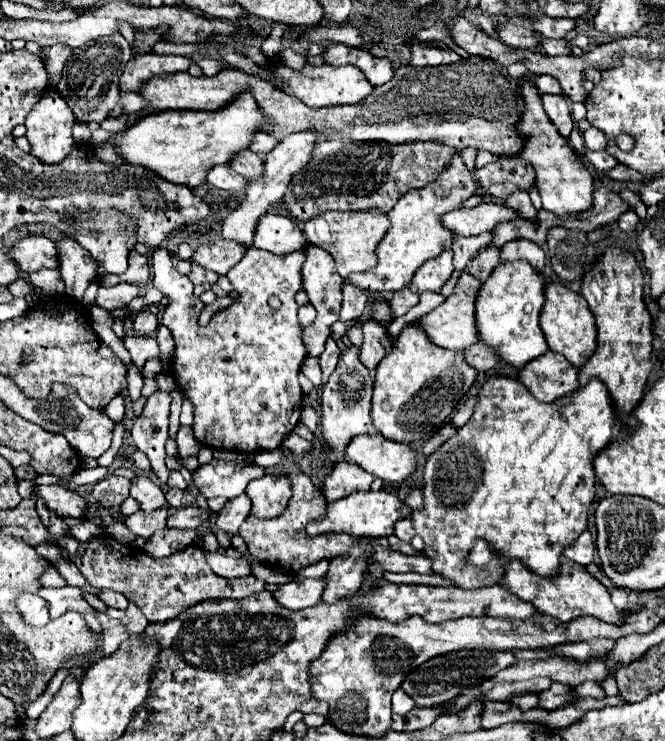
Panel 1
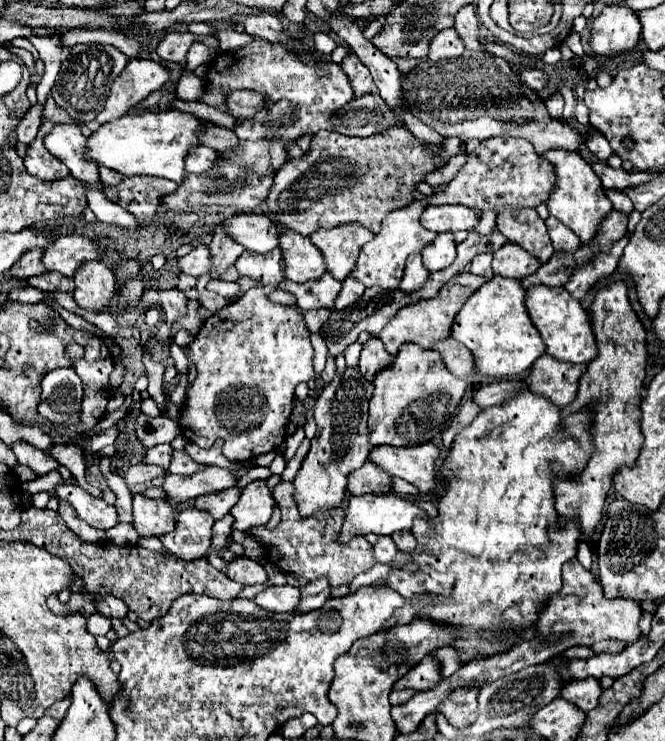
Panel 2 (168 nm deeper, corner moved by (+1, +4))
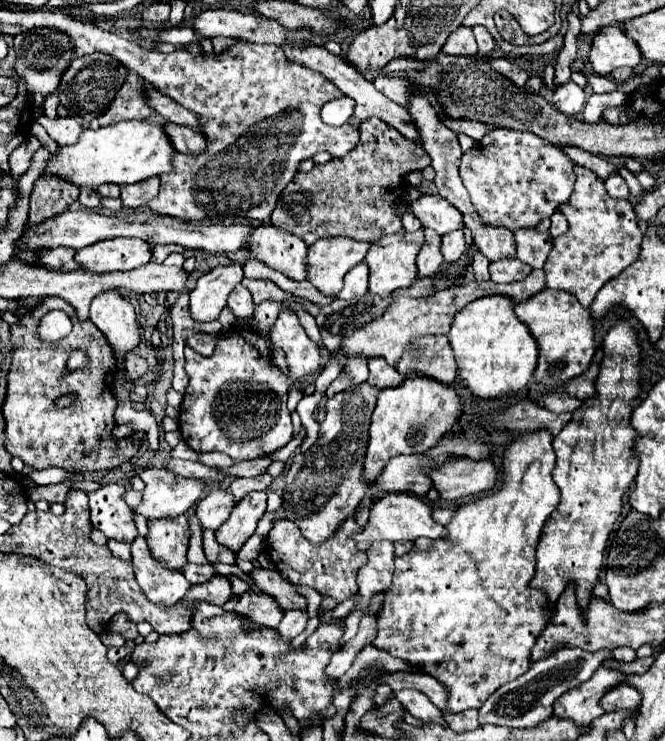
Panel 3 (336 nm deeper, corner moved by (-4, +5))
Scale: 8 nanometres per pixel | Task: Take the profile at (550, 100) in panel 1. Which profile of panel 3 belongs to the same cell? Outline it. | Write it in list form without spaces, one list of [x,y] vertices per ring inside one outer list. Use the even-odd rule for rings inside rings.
[[[566,82],[554,90],[554,106],[566,116],[578,116],[584,108],[584,102],[584,90],[574,82]]]

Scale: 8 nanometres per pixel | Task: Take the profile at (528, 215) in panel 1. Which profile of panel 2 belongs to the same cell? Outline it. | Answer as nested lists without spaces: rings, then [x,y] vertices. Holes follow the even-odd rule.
[[[503,209],[503,213],[497,215],[497,225],[507,241],[521,245],[541,263],[553,255],[545,221],[535,209],[519,209],[519,213],[507,213],[507,209]]]

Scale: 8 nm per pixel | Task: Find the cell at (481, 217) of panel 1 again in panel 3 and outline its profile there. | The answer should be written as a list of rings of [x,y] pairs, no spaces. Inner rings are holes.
[[[424,194],[418,200],[410,202],[410,210],[424,228],[432,228],[438,234],[448,234],[452,230],[464,228],[460,212],[456,212],[456,208],[448,204],[442,196]]]

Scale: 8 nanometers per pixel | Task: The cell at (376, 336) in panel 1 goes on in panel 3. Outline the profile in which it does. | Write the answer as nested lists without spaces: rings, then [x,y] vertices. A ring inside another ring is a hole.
[[[370,358],[368,360],[368,368],[370,368],[370,378],[368,384],[372,384],[378,390],[384,388],[396,388],[404,382],[404,376],[400,376],[396,372],[396,368],[388,366],[382,358]]]

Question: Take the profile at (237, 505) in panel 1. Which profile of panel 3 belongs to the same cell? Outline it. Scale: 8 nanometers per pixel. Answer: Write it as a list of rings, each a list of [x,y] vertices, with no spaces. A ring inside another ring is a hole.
[[[204,532],[204,554],[210,564],[236,564],[236,554],[232,554],[228,548],[220,546],[214,538],[214,532]]]

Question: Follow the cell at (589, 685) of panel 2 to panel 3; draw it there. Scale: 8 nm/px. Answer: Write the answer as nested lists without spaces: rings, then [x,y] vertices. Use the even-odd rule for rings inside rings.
[[[620,684],[620,686],[612,688],[600,700],[604,712],[616,712],[616,710],[630,710],[630,712],[634,712],[640,706],[640,702],[642,702],[640,692],[634,686],[630,686],[630,684]]]

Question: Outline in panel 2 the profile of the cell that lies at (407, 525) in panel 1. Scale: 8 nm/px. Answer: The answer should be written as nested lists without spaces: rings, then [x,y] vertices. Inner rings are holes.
[[[393,533],[391,537],[397,541],[399,551],[413,551],[413,547],[417,545],[413,533]]]

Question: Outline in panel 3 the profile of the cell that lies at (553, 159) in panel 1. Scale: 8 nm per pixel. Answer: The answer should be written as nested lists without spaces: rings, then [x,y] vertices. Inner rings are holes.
[[[576,164],[576,186],[572,196],[568,198],[568,202],[564,202],[560,206],[560,212],[566,216],[570,228],[564,236],[558,236],[552,240],[552,252],[548,254],[548,260],[544,264],[544,274],[546,274],[546,288],[552,290],[564,290],[570,292],[578,298],[578,302],[584,308],[590,308],[590,304],[594,302],[598,290],[612,278],[616,278],[626,266],[630,266],[638,252],[640,252],[640,242],[642,242],[642,232],[638,228],[636,222],[636,214],[634,208],[628,200],[614,200],[608,196],[606,188],[604,188],[604,180],[600,180],[592,170],[578,166]]]

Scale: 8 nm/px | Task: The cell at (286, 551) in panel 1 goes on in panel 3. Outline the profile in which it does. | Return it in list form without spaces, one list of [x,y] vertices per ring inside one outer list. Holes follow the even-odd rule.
[[[352,516],[342,524],[342,528],[332,538],[328,538],[320,546],[314,546],[300,534],[300,530],[296,528],[294,522],[274,520],[274,526],[268,534],[267,546],[269,548],[267,550],[276,570],[284,578],[288,578],[292,584],[310,586],[310,588],[318,590],[322,596],[330,596],[340,604],[356,594],[358,570],[368,562],[366,554],[360,552],[356,548],[356,544],[352,542],[352,536],[356,532],[360,532],[360,526],[354,522],[354,516]]]

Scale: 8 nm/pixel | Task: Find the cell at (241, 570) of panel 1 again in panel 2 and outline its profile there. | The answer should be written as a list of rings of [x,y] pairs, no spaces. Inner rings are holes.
[[[235,557],[233,561],[225,563],[225,573],[233,581],[239,581],[243,585],[259,585],[267,581],[267,573],[261,567],[261,563],[249,559],[249,557]]]

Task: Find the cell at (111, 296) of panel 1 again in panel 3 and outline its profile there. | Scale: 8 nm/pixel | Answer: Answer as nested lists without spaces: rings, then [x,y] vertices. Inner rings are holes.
[[[169,244],[169,245],[156,245],[153,247],[152,252],[153,256],[151,261],[156,262],[157,264],[161,264],[169,254],[173,252],[184,254],[186,250],[184,250],[182,246],[178,246],[176,244]]]

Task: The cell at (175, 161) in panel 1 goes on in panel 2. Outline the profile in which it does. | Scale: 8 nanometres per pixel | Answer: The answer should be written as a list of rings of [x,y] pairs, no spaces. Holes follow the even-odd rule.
[[[167,109],[161,113],[143,113],[143,115],[123,115],[115,121],[109,121],[105,125],[101,125],[89,139],[87,139],[87,157],[91,161],[95,161],[97,165],[105,165],[109,169],[119,171],[125,177],[131,175],[153,175],[153,177],[163,177],[163,179],[171,179],[175,183],[181,183],[185,179],[185,157],[187,153],[191,153],[191,149],[195,149],[195,145],[201,145],[201,141],[197,139],[199,135],[205,133],[205,123],[195,117],[193,113],[185,113],[179,109]]]

